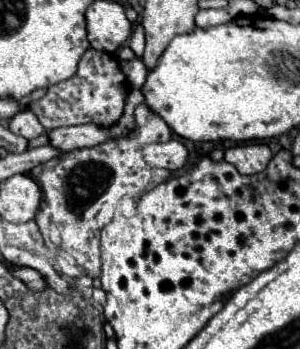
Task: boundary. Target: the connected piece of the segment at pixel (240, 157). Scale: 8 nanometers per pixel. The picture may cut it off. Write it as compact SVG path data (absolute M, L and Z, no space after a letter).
M245 144L233 146L225 152L225 160L233 164L241 174L263 172L271 160L271 150L267 144Z

